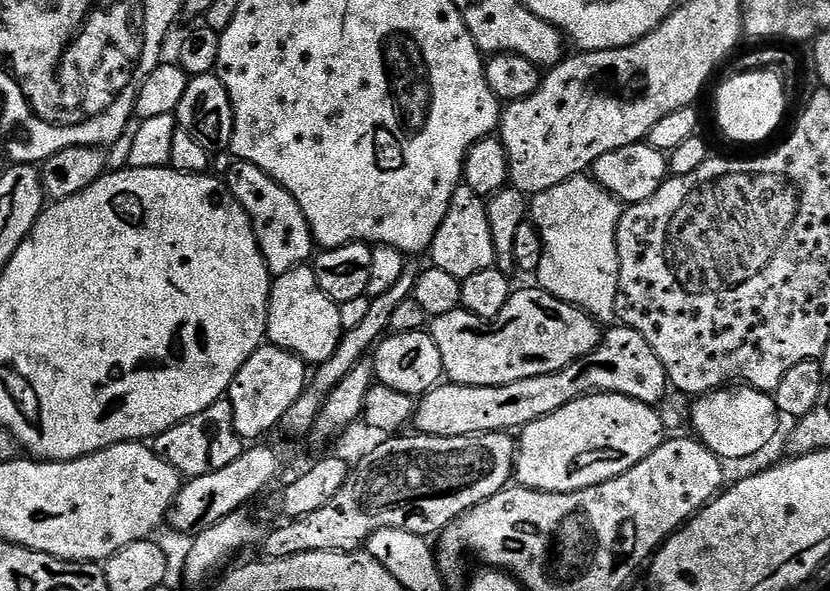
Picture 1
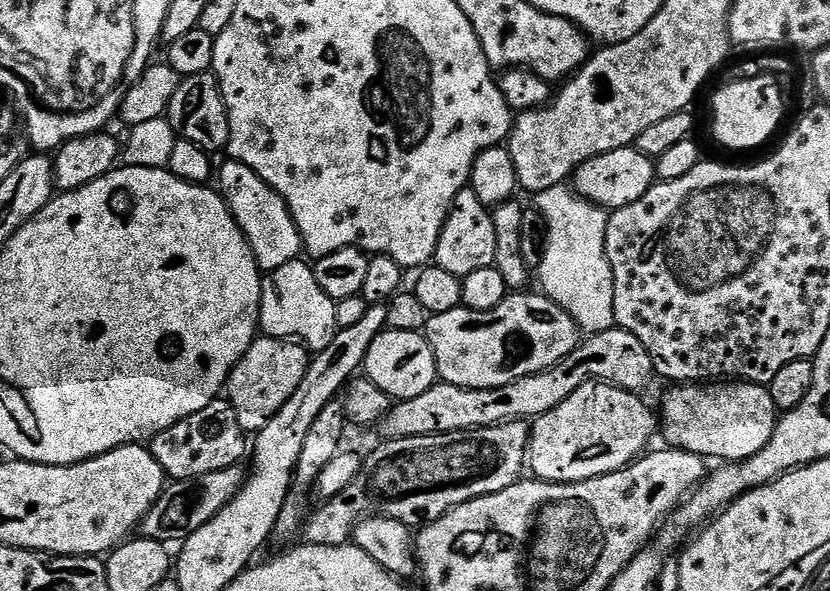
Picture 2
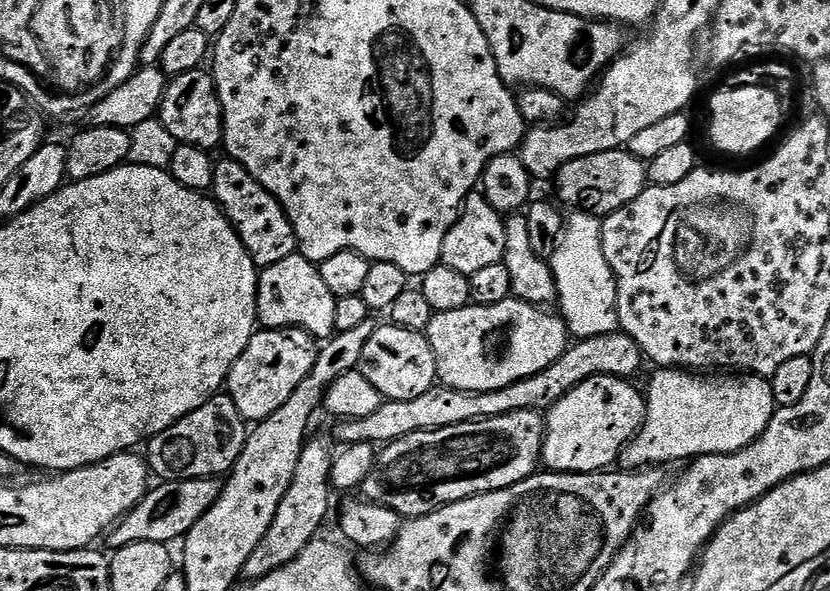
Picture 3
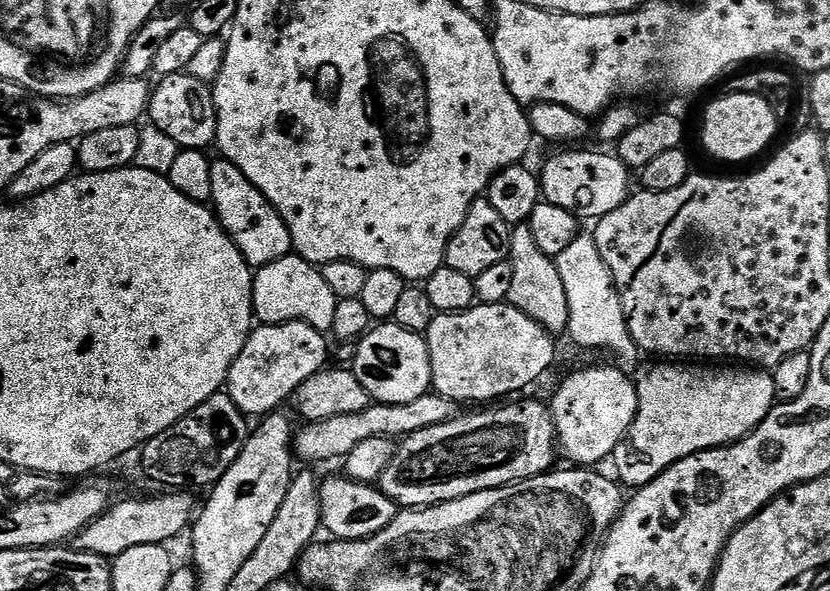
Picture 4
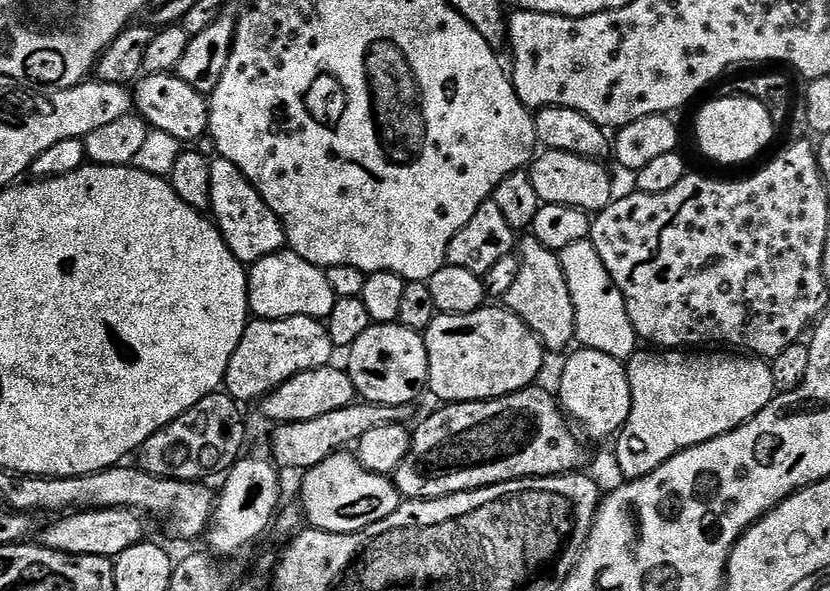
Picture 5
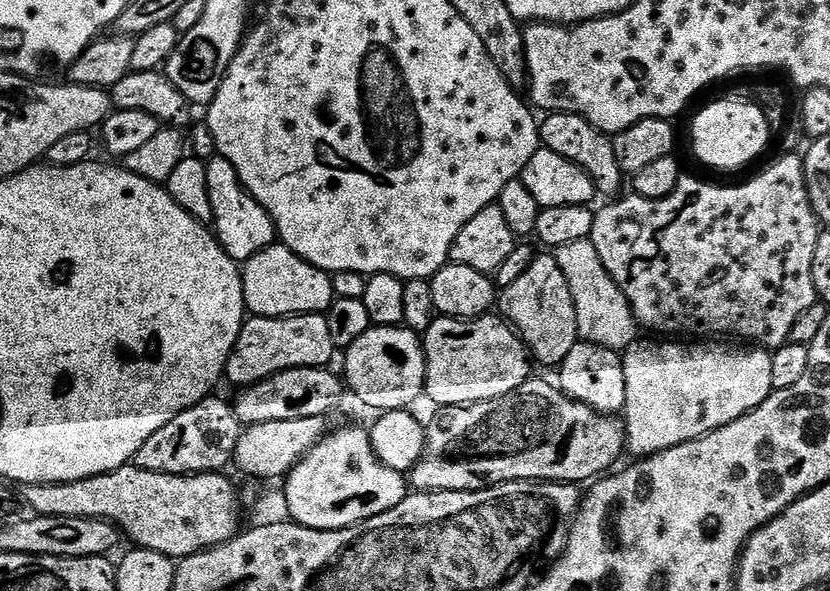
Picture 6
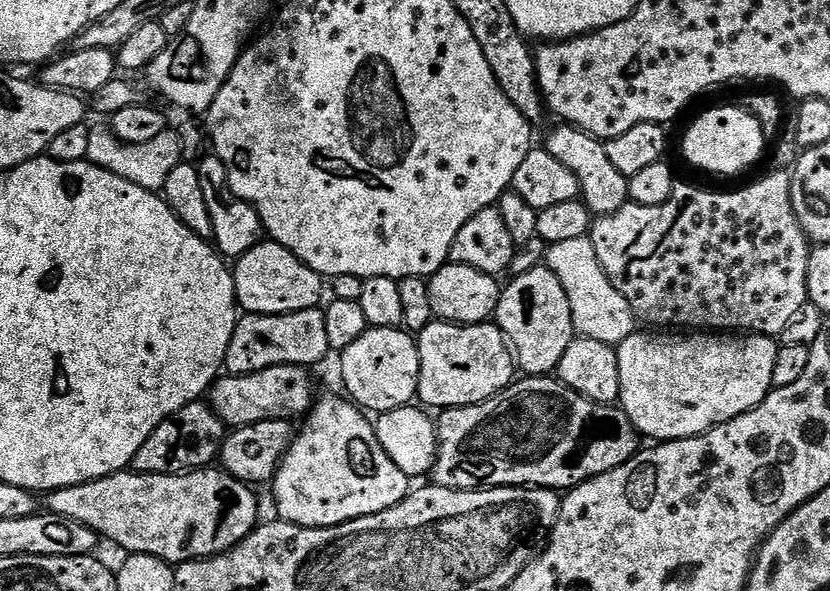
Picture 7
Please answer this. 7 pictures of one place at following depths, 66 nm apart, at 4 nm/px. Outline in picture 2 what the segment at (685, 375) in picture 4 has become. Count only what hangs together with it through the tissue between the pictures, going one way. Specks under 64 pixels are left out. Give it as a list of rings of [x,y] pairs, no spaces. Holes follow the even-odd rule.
[[[693,382],[672,386],[664,396],[664,416],[662,412],[662,436],[673,448],[681,448],[705,458],[720,460],[716,462],[739,462],[748,460],[758,450],[770,442],[776,429],[778,409],[771,391],[762,384],[747,382]]]

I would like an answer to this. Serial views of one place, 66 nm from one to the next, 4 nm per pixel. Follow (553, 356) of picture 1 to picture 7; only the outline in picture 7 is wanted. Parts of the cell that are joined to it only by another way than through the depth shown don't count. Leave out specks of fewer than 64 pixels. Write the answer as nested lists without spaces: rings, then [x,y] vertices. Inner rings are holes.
[[[434,322],[419,332],[416,349],[420,355],[420,377],[416,394],[419,403],[429,409],[465,408],[486,402],[502,389],[510,387],[518,372],[518,364],[509,342],[495,322]]]

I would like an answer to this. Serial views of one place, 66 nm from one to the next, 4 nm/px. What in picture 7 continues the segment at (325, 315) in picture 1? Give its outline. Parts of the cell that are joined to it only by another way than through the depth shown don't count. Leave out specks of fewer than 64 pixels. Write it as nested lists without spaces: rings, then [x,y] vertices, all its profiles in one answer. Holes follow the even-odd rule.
[[[270,239],[254,245],[235,261],[234,286],[236,303],[245,313],[254,316],[281,316],[298,310],[317,307],[326,296],[325,277],[319,276],[306,262],[302,262],[286,246]]]

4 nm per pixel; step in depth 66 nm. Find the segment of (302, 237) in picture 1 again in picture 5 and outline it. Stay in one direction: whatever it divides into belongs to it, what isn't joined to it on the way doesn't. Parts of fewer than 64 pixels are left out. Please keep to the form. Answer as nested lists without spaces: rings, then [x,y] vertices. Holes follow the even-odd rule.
[[[213,159],[208,165],[208,203],[210,216],[216,229],[222,234],[226,246],[245,266],[257,264],[262,258],[281,251],[285,247],[282,222],[266,206],[262,194],[254,190],[252,183],[229,160]]]

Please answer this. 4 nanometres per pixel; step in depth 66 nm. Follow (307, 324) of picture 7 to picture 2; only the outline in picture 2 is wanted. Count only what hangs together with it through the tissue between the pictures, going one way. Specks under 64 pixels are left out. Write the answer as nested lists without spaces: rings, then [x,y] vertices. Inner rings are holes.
[[[261,335],[254,341],[228,375],[226,385],[226,399],[234,406],[234,414],[238,414],[238,422],[244,427],[245,433],[262,431],[266,422],[274,418],[282,406],[286,406],[308,373],[309,363],[308,349],[295,340],[276,340],[272,336]]]

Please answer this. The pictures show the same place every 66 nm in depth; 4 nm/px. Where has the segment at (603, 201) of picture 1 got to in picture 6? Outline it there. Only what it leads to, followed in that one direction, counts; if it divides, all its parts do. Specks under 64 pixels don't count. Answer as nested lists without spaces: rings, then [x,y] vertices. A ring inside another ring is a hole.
[[[584,241],[570,242],[570,246],[555,249],[558,274],[562,274],[562,282],[566,282],[568,297],[572,303],[574,326],[572,334],[576,344],[594,346],[594,350],[606,350],[623,354],[633,347],[638,333],[626,314],[626,306],[622,302],[622,294],[606,278],[606,270],[598,266],[598,258],[594,258],[594,250]]]

